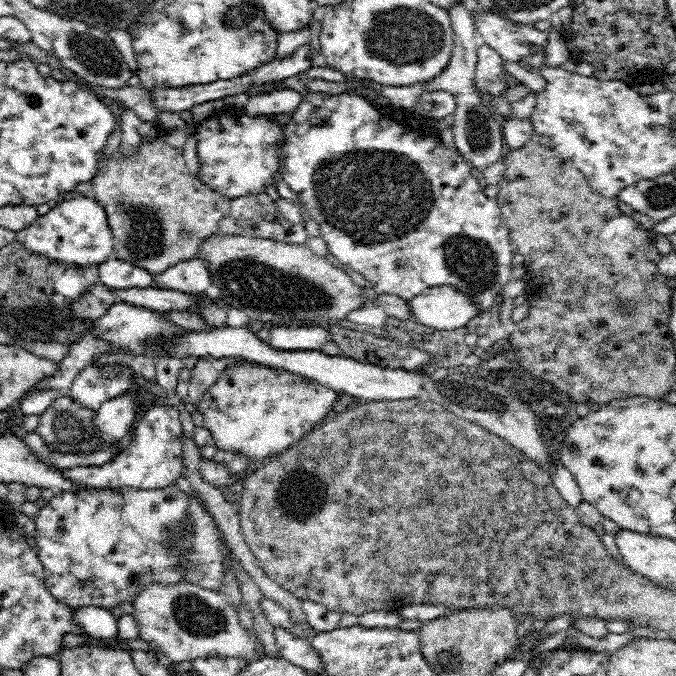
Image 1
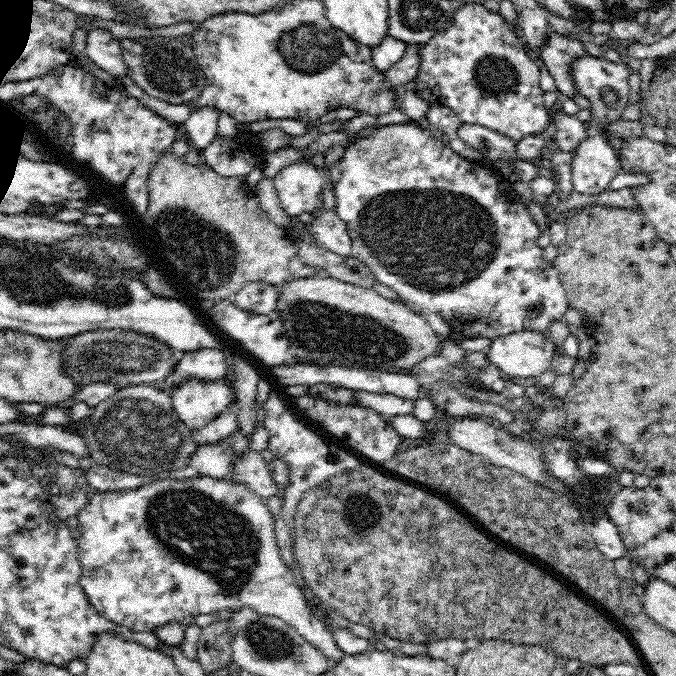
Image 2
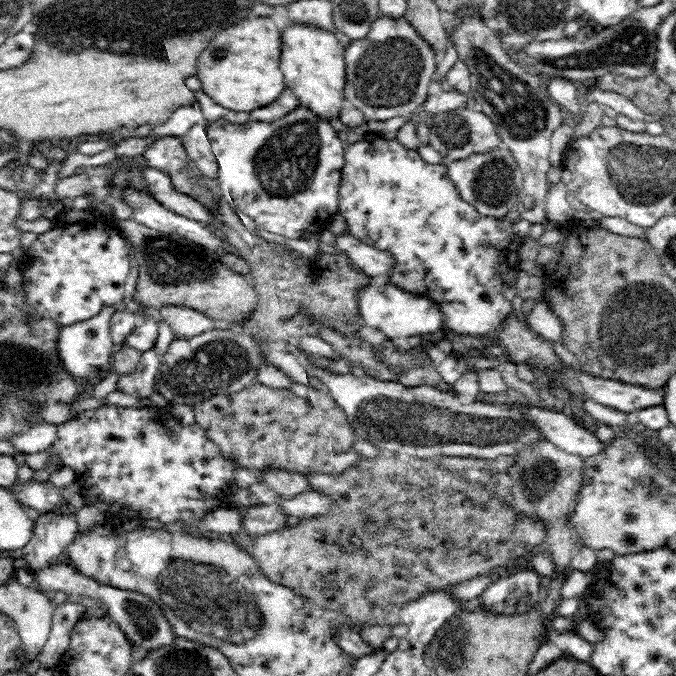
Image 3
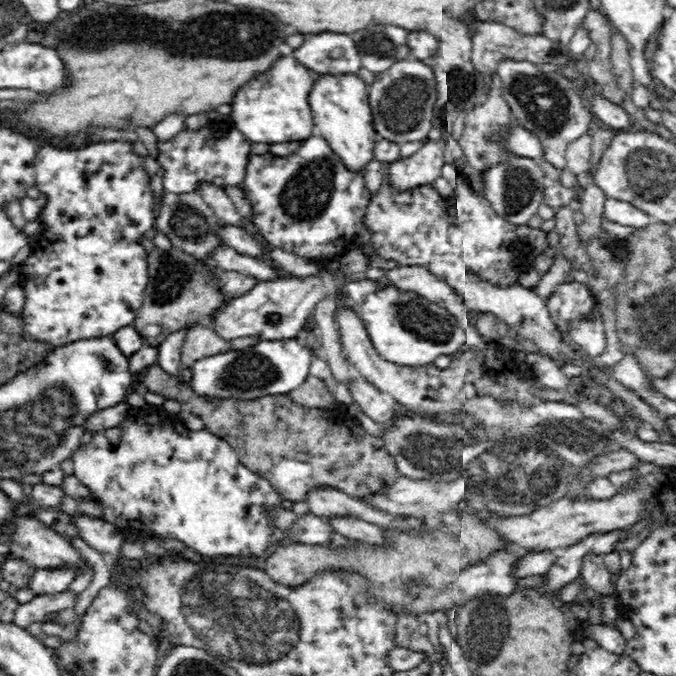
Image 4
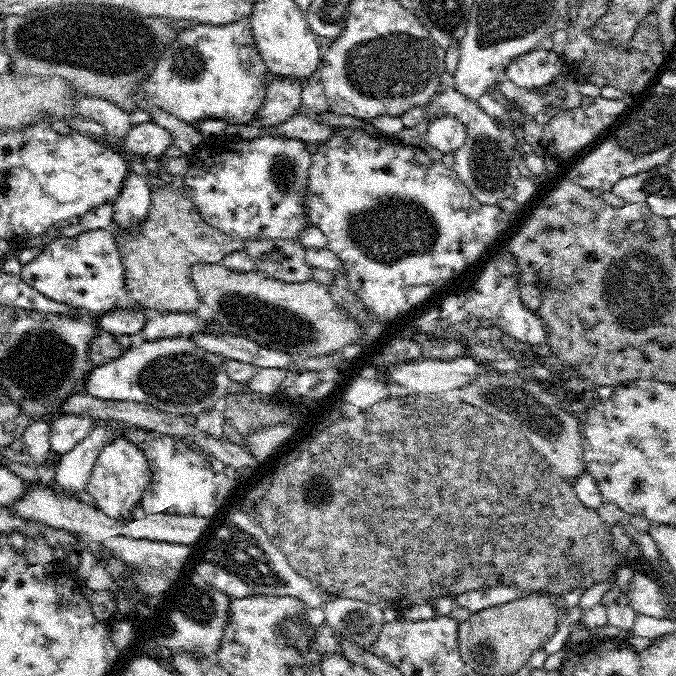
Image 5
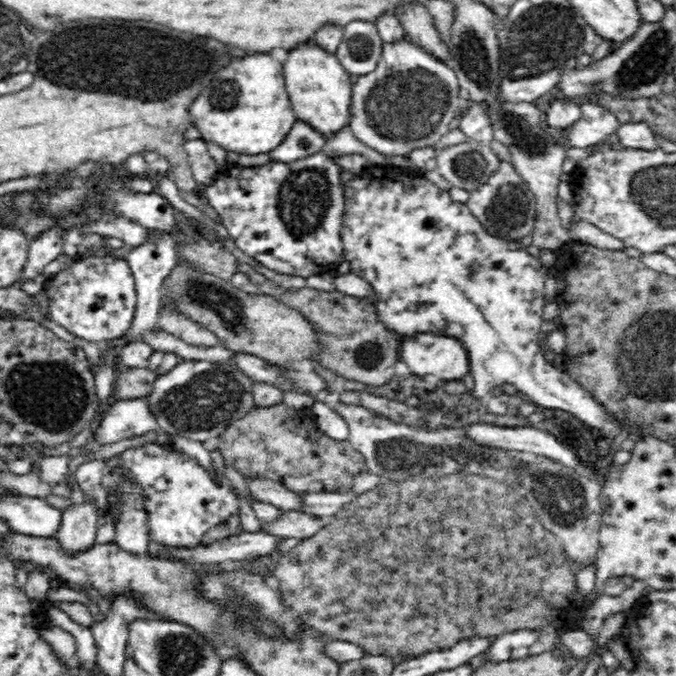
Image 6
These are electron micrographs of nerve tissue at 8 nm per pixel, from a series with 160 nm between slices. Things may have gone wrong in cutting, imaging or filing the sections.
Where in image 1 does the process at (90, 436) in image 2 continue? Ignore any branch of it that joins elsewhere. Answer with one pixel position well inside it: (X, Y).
(67, 428)

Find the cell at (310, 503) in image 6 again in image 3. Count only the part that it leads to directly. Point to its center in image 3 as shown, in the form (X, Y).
(335, 487)

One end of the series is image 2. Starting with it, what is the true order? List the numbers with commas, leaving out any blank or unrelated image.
2, 1, 5, 6, 3, 4

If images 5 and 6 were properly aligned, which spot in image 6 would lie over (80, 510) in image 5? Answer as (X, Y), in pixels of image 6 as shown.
(88, 534)

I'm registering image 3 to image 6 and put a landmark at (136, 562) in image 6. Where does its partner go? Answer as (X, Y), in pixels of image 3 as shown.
(117, 537)

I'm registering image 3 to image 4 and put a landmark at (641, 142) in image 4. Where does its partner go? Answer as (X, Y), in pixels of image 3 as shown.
(619, 143)

